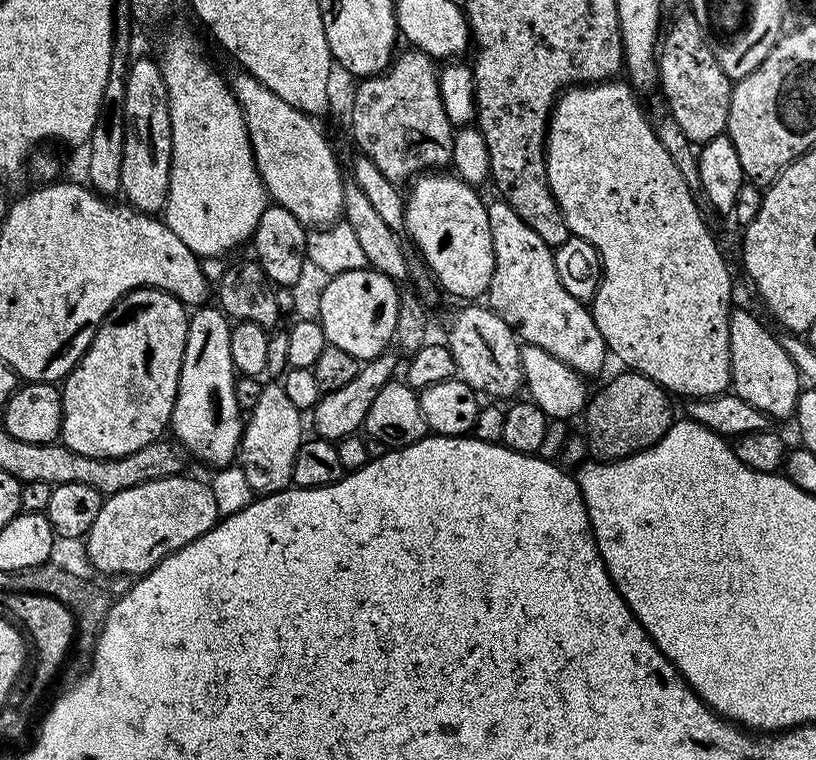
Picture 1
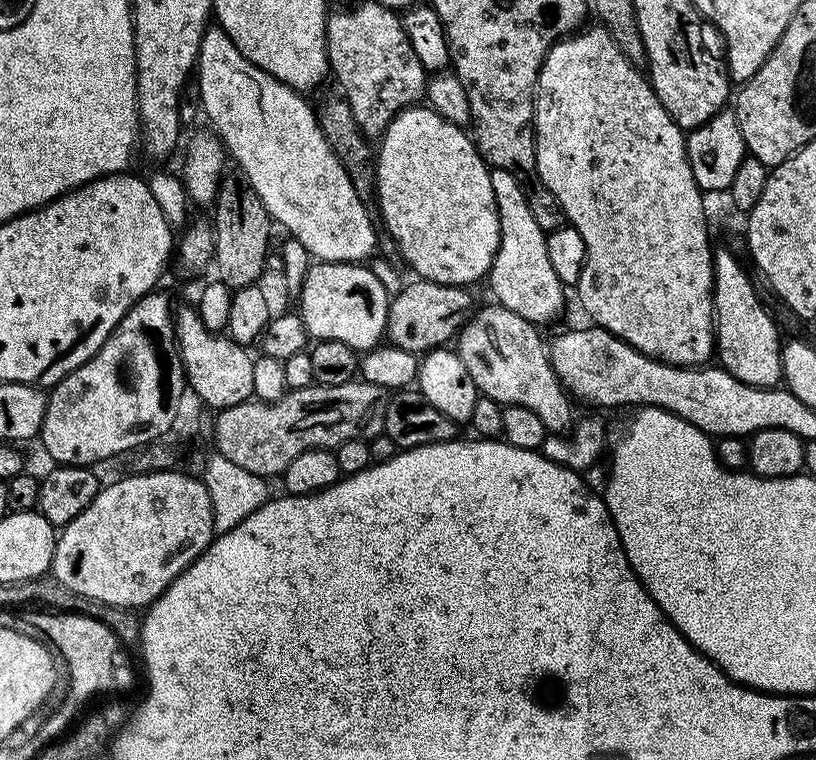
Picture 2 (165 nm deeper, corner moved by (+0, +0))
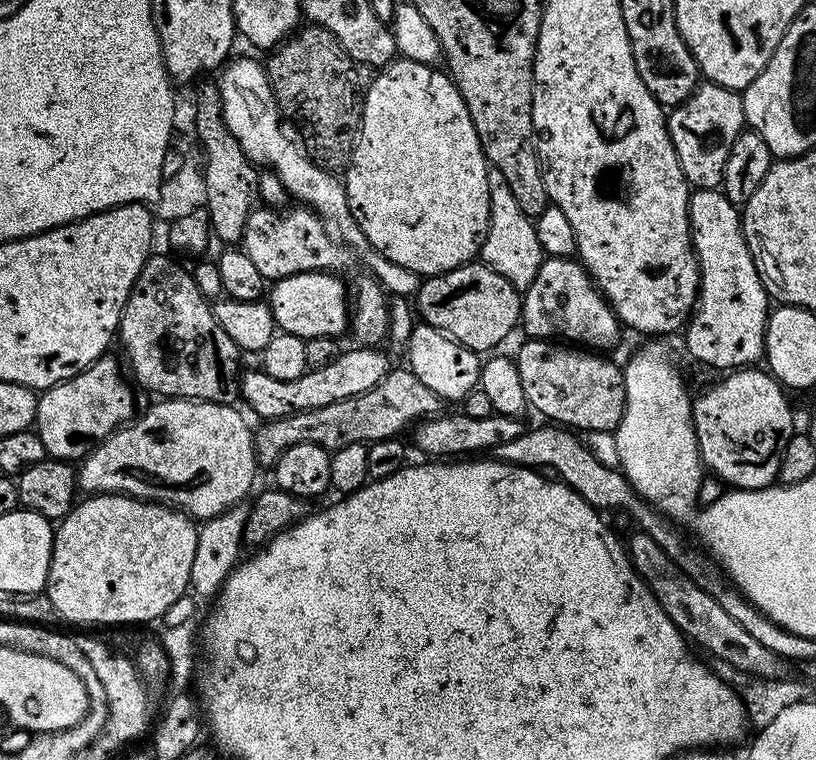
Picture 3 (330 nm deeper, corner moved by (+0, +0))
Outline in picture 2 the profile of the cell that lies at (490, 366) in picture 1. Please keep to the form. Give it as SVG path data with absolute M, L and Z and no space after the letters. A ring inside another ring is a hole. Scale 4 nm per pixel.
M489 304L482 309L479 307L469 317L456 338L456 351L465 363L470 378L474 379L477 391L501 406L526 406L534 410L550 434L567 433L574 424L571 399L553 372L547 345L539 334L541 331L537 325L501 304Z

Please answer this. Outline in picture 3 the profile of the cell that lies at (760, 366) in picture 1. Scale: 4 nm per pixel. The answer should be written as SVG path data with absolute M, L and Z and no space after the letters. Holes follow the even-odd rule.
M697 188L688 197L688 217L692 231L692 248L700 267L700 295L696 307L683 329L684 344L688 352L700 364L709 364L720 370L735 370L756 366L765 359L764 339L770 311L770 297L764 289L762 278L754 266L754 258L744 237L742 212L726 198L723 191L714 188Z

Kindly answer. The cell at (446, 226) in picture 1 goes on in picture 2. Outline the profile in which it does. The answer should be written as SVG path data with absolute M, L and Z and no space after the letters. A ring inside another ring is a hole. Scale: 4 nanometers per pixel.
M413 106L402 109L389 122L378 141L375 203L380 203L383 227L400 248L403 263L416 271L417 277L439 284L473 286L485 279L498 254L500 223L494 202L492 174L480 151L463 127L440 117L432 107Z

